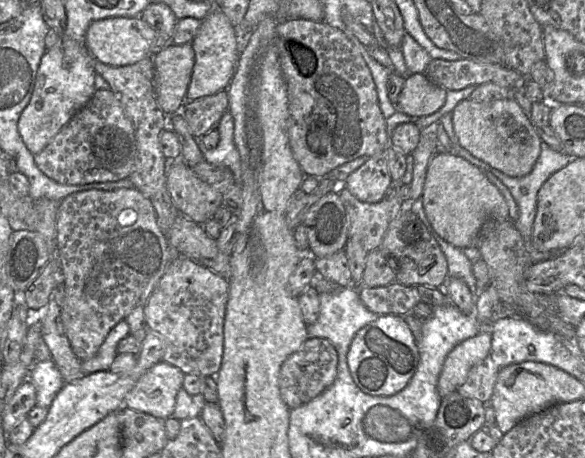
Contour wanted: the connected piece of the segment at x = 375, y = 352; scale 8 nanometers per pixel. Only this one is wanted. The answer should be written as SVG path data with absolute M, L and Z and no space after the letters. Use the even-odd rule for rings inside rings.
M383 314L361 328L353 337L347 354L349 372L361 391L372 396L391 396L401 391L419 363L417 341L405 318Z

